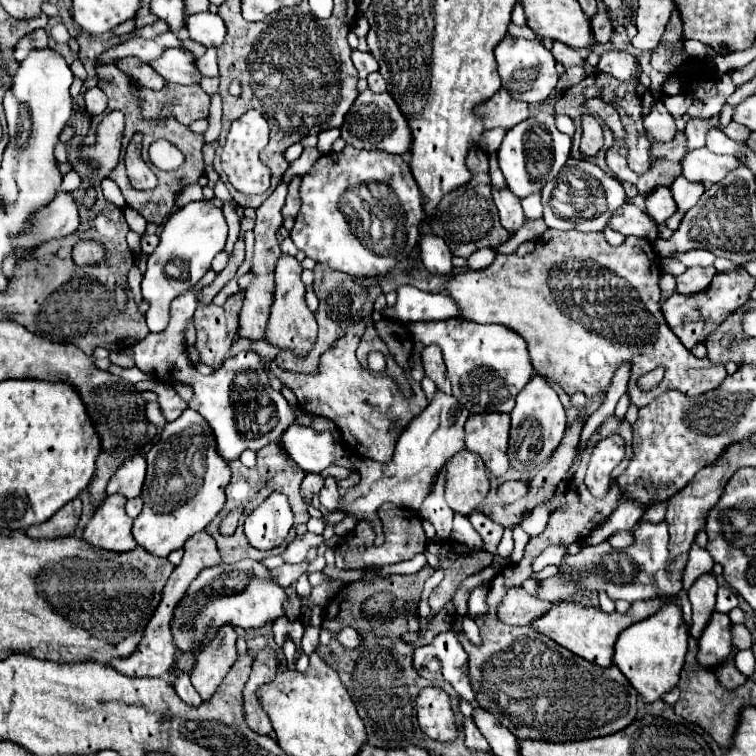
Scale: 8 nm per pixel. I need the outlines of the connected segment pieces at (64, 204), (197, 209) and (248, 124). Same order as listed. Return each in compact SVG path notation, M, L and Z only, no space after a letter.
M70 191L58 193L50 207L44 207L34 215L34 229L30 229L18 245L22 247L36 247L48 239L72 235L80 227L78 203Z
M192 201L186 207L180 207L172 213L162 225L160 243L152 255L148 255L148 267L142 277L142 299L148 303L146 323L148 329L158 333L164 331L170 321L170 305L180 297L186 285L198 283L212 265L216 253L226 245L228 225L222 215L222 209L214 207L210 201Z
M254 109L244 113L240 119L236 119L226 137L226 145L222 149L224 173L230 177L230 183L246 195L258 195L270 187L270 171L258 159L258 155L266 147L266 143L268 143L268 123L266 123L264 115Z

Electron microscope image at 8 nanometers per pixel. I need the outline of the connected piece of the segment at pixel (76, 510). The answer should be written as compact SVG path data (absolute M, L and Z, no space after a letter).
M74 499L66 503L54 517L50 517L46 523L38 527L28 527L26 535L32 539L58 539L58 537L68 537L74 533L78 521L82 515L82 503L80 499Z

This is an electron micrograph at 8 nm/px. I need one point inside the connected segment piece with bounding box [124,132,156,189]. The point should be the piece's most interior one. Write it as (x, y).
(140, 175)

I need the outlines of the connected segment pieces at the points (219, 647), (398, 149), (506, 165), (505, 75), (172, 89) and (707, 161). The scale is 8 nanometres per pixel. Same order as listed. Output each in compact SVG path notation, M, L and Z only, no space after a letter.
M230 625L218 629L216 637L198 653L196 667L190 675L194 689L200 693L204 701L208 701L230 667L236 661L236 631Z
M370 89L362 91L350 111L346 113L342 125L342 139L352 147L362 149L384 149L390 153L408 153L410 149L410 129L406 127L406 117L400 113L398 105L388 93L374 93Z
M538 111L530 115L526 121L512 127L498 149L498 163L508 183L508 189L520 199L532 193L540 193L542 187L548 181L552 181L562 169L562 165L566 163L570 155L570 145L572 145L572 139L568 135L562 135L556 129L554 115L548 111Z
M506 37L506 39L502 39L502 43L496 45L494 55L496 55L496 61L498 61L498 73L502 77L502 87L516 101L540 105L550 97L550 93L554 91L556 81L558 81L556 59L552 57L550 51L546 51L542 47L540 39L528 41L528 39L518 39L518 37Z
M134 85L134 95L140 97L146 117L166 117L172 113L184 125L206 119L210 109L210 97L200 85L166 85L162 91L146 91Z
M702 147L702 149L688 151L682 157L680 165L682 165L682 175L688 181L712 185L712 183L718 183L720 179L724 179L728 175L728 171L736 167L736 157L716 155L716 153L708 151L706 147Z

